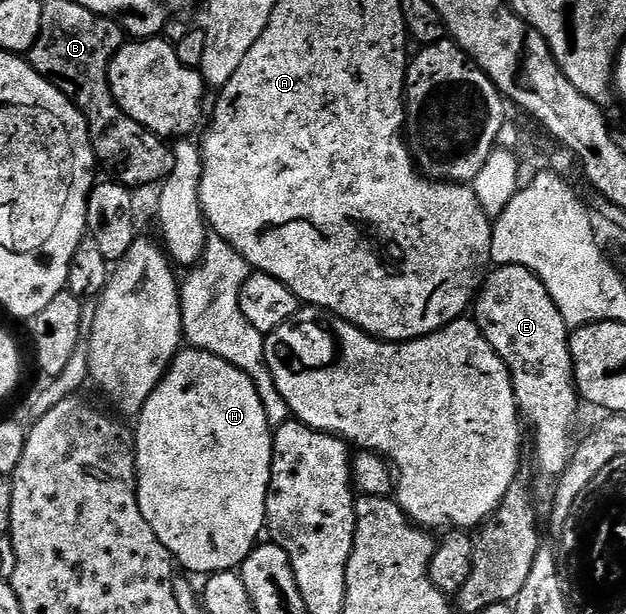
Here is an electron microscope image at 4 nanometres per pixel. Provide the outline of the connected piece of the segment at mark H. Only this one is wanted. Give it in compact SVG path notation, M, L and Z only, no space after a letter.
M194 349L180 350L171 363L166 375L157 385L157 389L147 398L143 412L137 416L134 424L135 432L135 477L139 485L139 504L145 521L149 521L149 529L157 533L157 541L169 549L176 564L183 567L192 576L210 577L219 571L234 571L242 568L249 553L260 542L267 521L267 489L271 485L271 458L273 457L273 428L269 417L265 415L265 405L259 396L257 385L241 369L229 365L221 357L205 351Z

